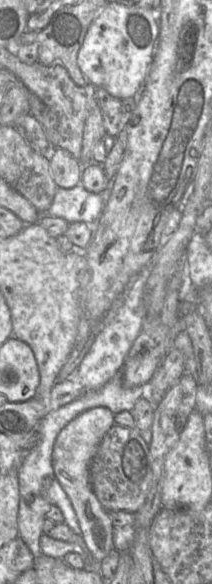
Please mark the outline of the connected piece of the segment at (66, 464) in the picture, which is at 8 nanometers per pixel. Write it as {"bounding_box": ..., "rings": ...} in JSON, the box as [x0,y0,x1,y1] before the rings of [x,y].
{"bounding_box":[52,407,115,564],"rings":[[[107,407],[88,409],[70,421],[58,434],[52,452],[54,474],[67,494],[76,513],[87,551],[92,560],[99,564],[115,549],[113,524],[109,513],[103,508],[93,492],[89,467],[92,457],[106,432],[115,424],[114,413]]]}

